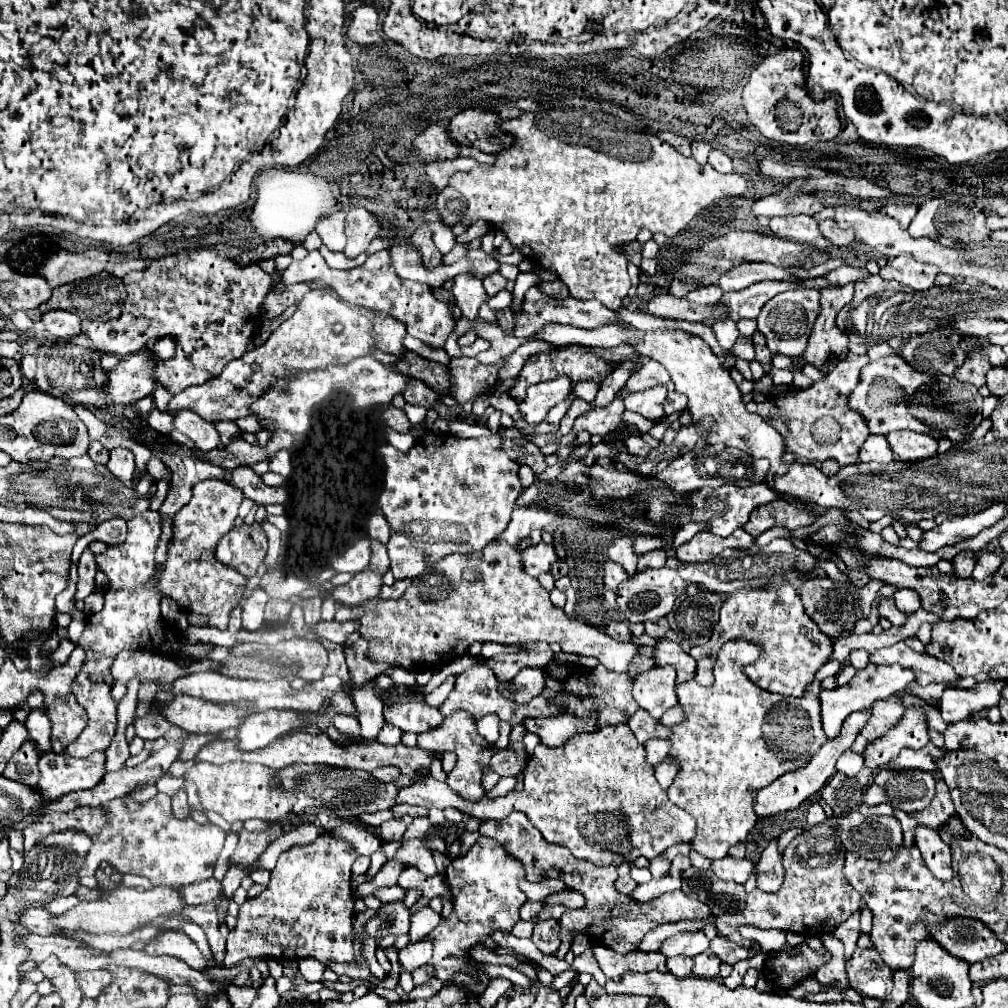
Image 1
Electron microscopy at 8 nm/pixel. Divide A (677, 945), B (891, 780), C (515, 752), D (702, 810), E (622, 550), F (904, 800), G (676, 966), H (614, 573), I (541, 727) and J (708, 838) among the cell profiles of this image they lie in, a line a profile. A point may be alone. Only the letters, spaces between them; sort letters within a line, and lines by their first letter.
A
B F
C
D J
E
G
H
I

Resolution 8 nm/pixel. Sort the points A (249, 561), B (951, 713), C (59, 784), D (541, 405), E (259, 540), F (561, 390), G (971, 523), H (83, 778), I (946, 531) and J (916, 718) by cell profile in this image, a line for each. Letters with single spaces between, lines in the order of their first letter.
A E
B
C H
D F
G I
J

